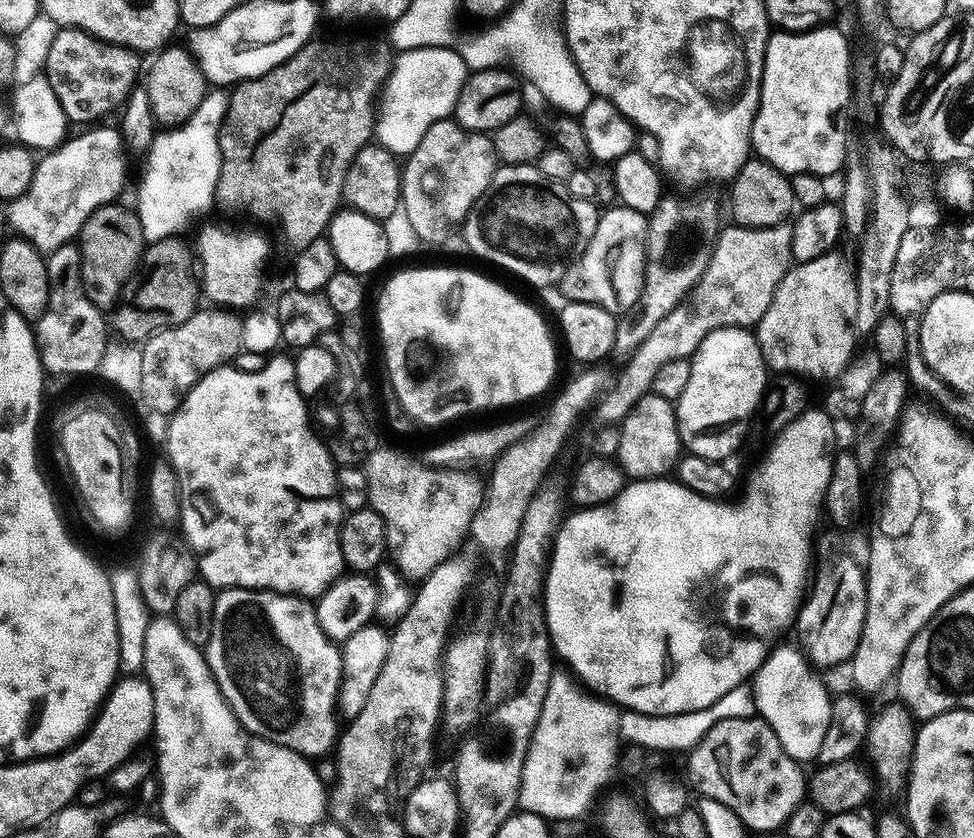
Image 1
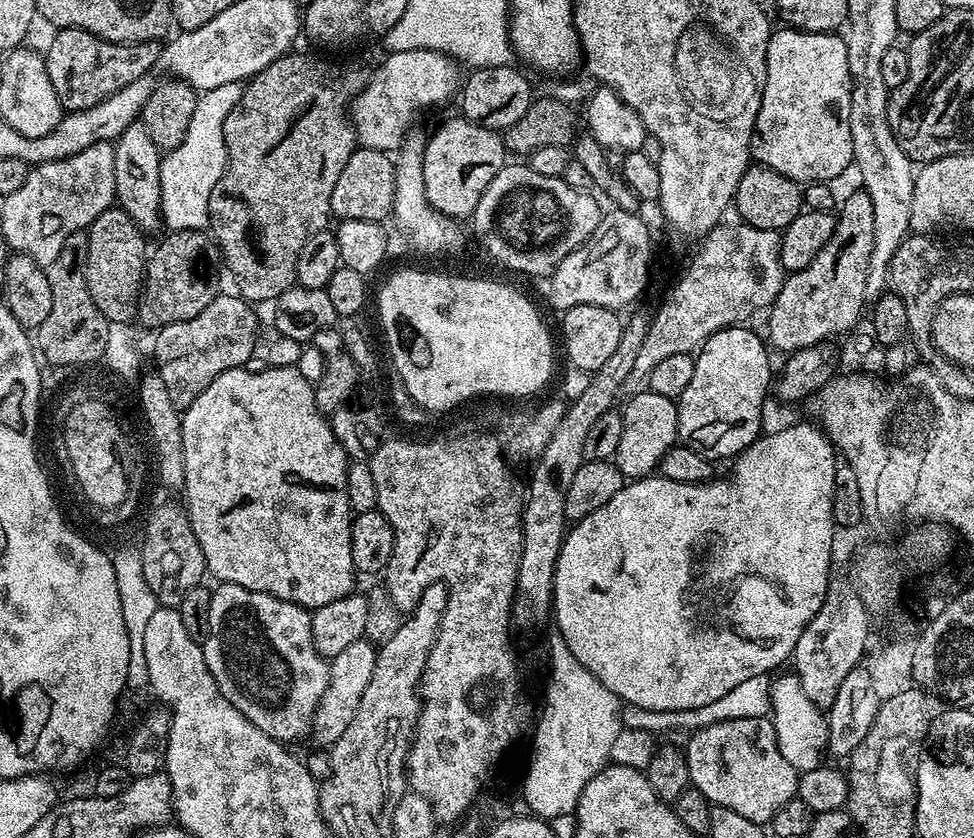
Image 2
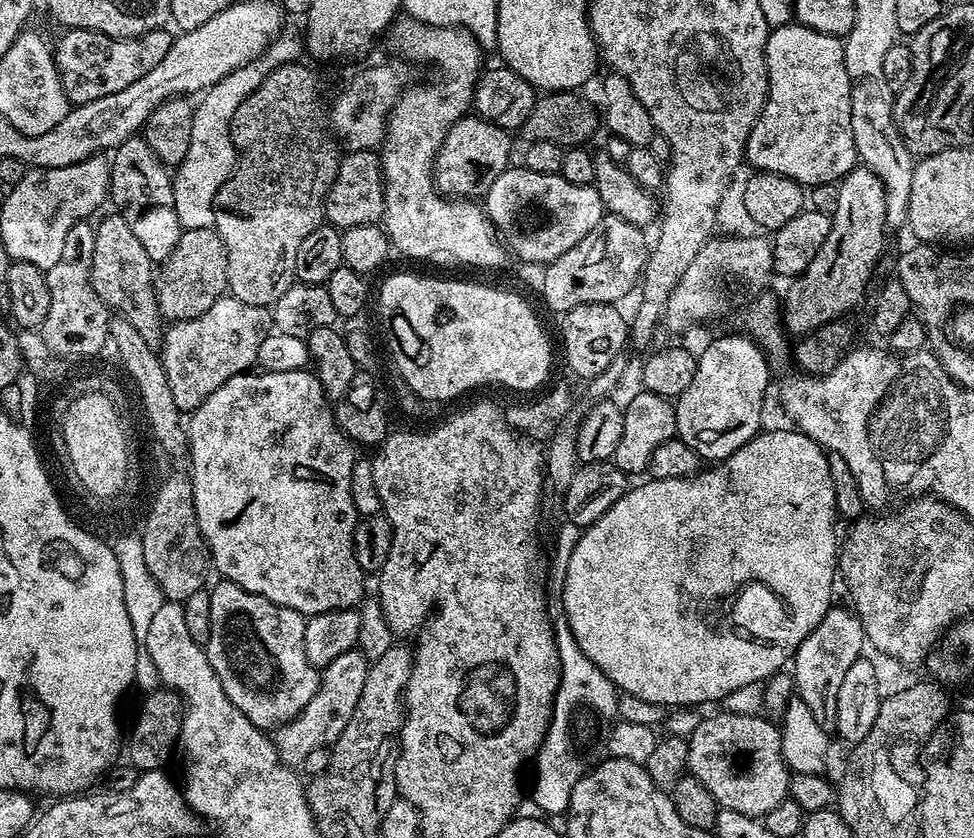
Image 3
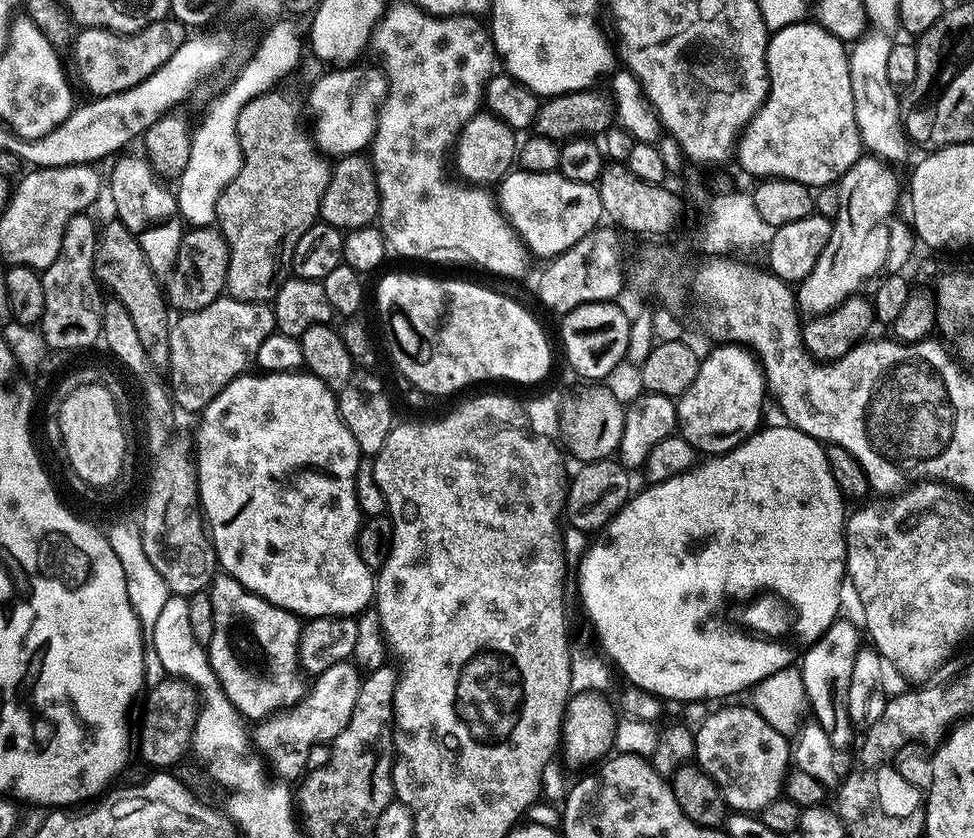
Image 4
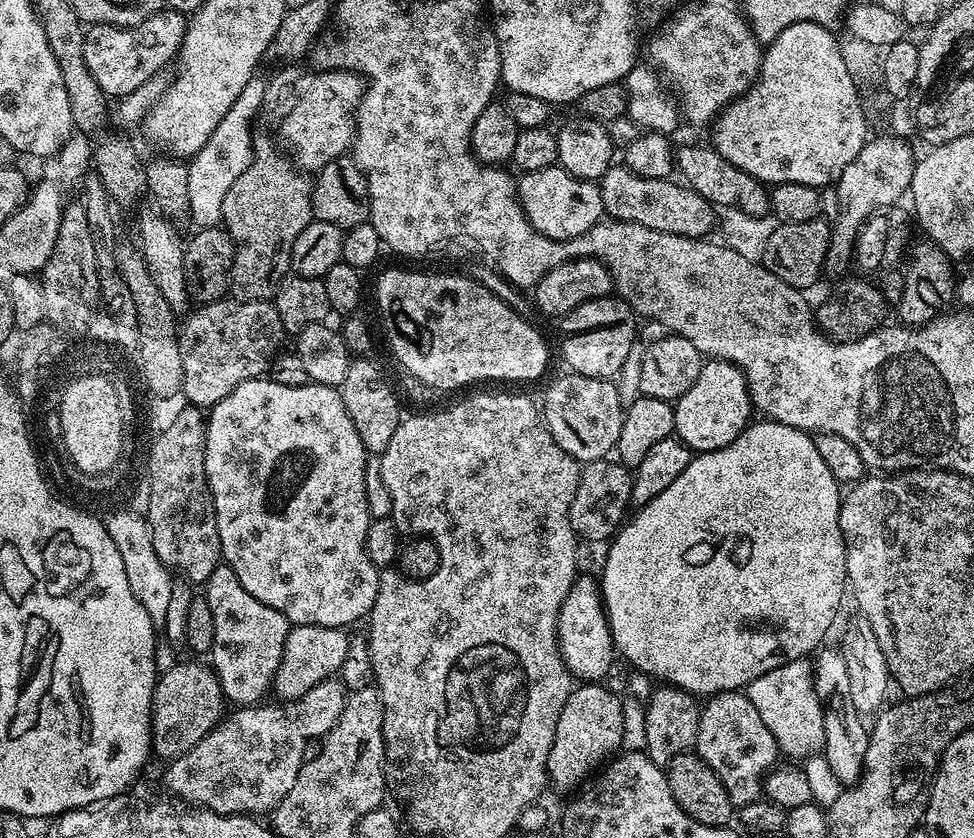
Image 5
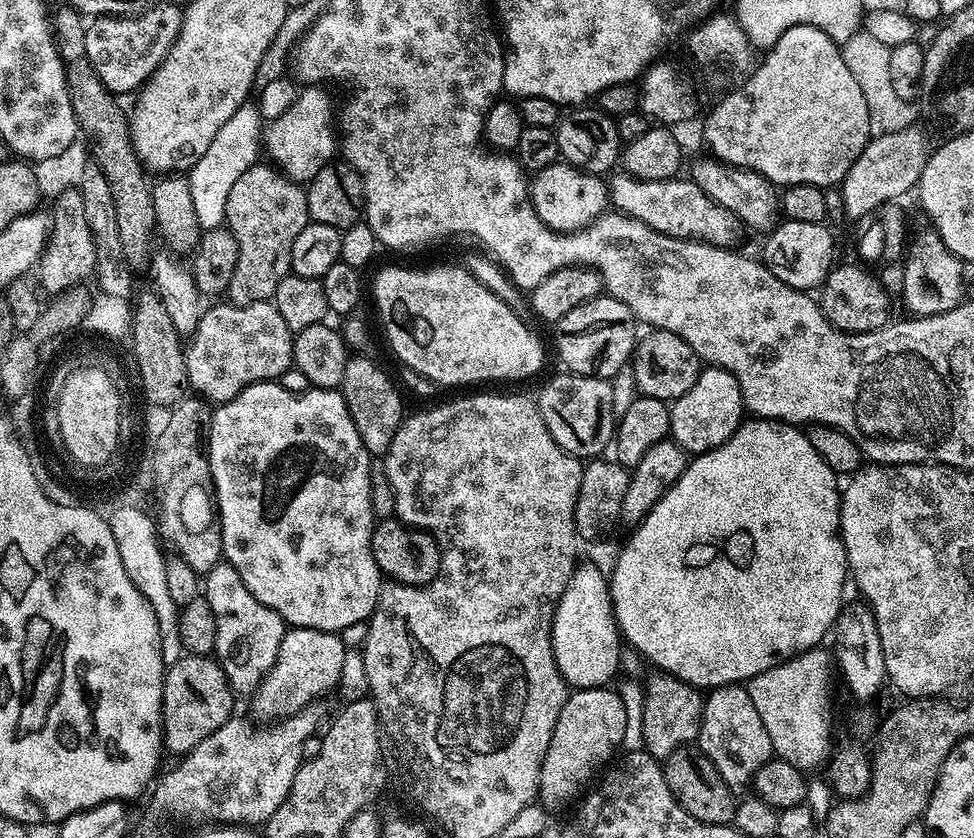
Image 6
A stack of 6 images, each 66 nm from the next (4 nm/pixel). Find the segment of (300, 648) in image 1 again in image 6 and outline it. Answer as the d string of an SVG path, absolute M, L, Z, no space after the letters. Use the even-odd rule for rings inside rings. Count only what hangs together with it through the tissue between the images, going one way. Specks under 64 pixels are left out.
M227 562L216 564L203 573L202 595L210 602L210 610L214 610L214 622L218 622L214 656L219 660L228 684L233 693L255 693L278 658L278 646L282 646L286 631L284 620L246 590L246 582L242 582L238 570Z

